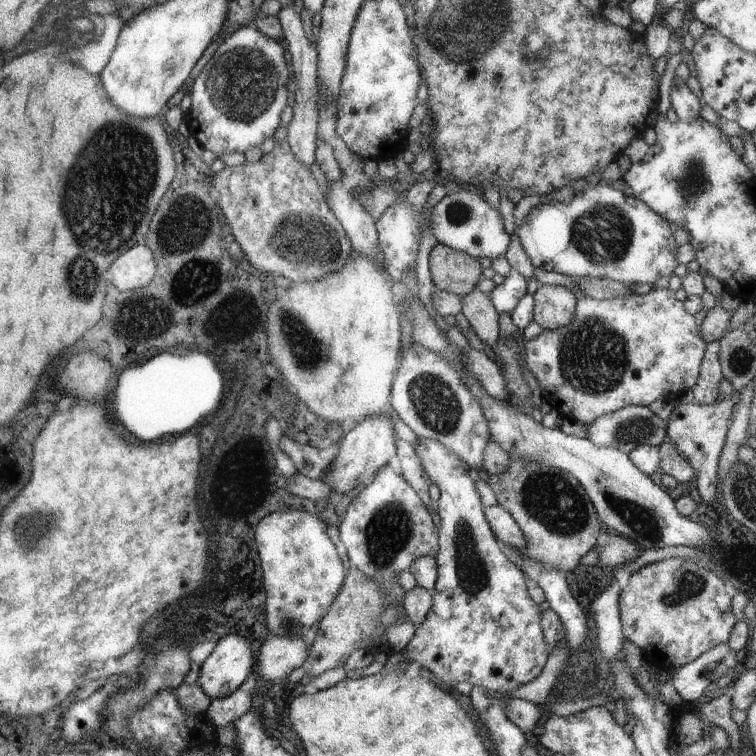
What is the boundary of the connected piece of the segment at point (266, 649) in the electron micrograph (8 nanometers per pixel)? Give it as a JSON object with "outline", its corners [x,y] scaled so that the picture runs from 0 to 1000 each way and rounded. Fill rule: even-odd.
{"outline":[[[357,840],[348,851],[341,866],[341,892],[347,899],[362,905],[380,902],[386,886],[402,881],[407,868],[407,854],[399,841],[376,844]]]}

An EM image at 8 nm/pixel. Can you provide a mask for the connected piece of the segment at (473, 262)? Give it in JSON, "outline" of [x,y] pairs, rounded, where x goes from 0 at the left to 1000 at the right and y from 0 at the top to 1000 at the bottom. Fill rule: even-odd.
{"outline":[[[579,323],[569,333],[567,352],[575,381],[608,394],[626,386],[640,368],[640,356],[632,343],[587,323]]]}

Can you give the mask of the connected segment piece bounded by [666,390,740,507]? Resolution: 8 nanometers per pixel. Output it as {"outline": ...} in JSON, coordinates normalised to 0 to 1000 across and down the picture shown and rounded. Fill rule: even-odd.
{"outline":[[[979,516],[970,519],[964,526],[948,530],[947,534],[927,536],[921,530],[898,534],[894,533],[892,542],[881,556],[881,577],[886,587],[905,603],[915,619],[919,619],[923,632],[923,646],[926,657],[929,657],[929,671],[942,667],[947,659],[950,618],[956,590],[960,587],[963,569],[968,563],[968,548],[971,537],[979,532]]]}

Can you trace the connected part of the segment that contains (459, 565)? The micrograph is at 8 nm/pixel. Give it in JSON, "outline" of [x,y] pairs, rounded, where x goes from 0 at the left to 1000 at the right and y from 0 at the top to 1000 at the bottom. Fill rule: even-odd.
{"outline":[[[554,579],[545,590],[566,634],[582,646],[582,661],[574,667],[582,692],[581,726],[574,735],[581,747],[581,762],[573,782],[571,804],[550,832],[542,851],[532,860],[534,876],[553,876],[560,890],[574,890],[593,905],[622,902],[627,909],[635,907],[669,921],[669,917],[709,898],[721,882],[729,857],[716,824],[718,810],[698,786],[704,772],[696,759],[675,741],[672,733],[664,730],[667,720],[659,717],[649,693],[640,685],[640,669],[624,638],[627,626],[618,622],[618,615],[602,599],[574,582]]]}

